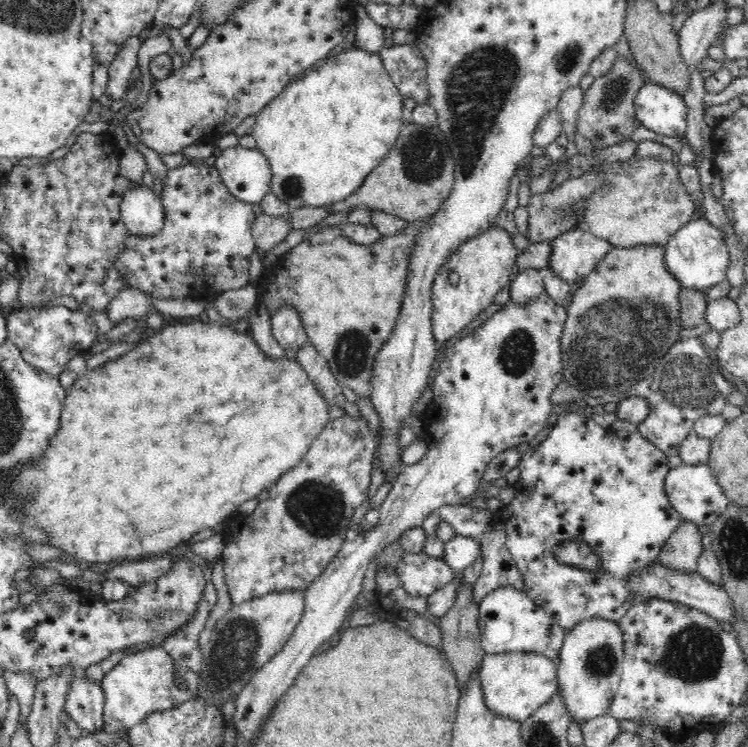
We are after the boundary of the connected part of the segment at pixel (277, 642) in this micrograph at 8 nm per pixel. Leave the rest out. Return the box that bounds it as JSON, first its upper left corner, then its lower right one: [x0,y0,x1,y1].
[197,590,303,709]

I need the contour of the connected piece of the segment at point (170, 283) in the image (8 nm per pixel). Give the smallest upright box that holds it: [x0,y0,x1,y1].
[116,161,257,298]

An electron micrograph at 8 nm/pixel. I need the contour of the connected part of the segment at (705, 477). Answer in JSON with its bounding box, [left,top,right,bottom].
[666,464,730,525]

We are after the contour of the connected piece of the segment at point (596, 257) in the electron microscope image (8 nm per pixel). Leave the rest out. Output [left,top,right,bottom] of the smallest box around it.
[547,229,613,285]

